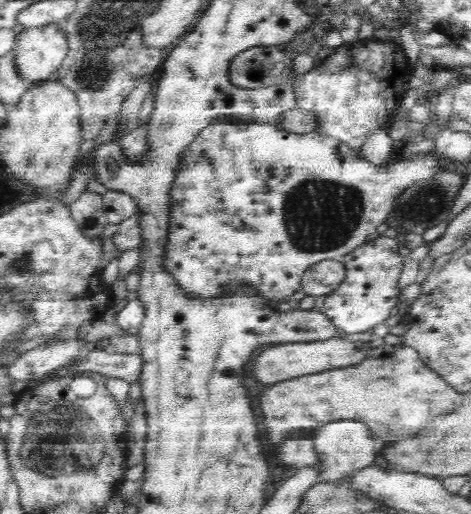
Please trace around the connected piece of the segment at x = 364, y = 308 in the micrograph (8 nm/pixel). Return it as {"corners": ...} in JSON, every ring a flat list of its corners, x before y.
{"corners":[[380,235,342,256,341,261,347,270,346,278,335,291,326,294,319,315,326,315,336,328,344,330,349,336,367,336,375,326,384,322,396,306,400,293,396,289,396,280,404,263,398,246,396,238]]}

